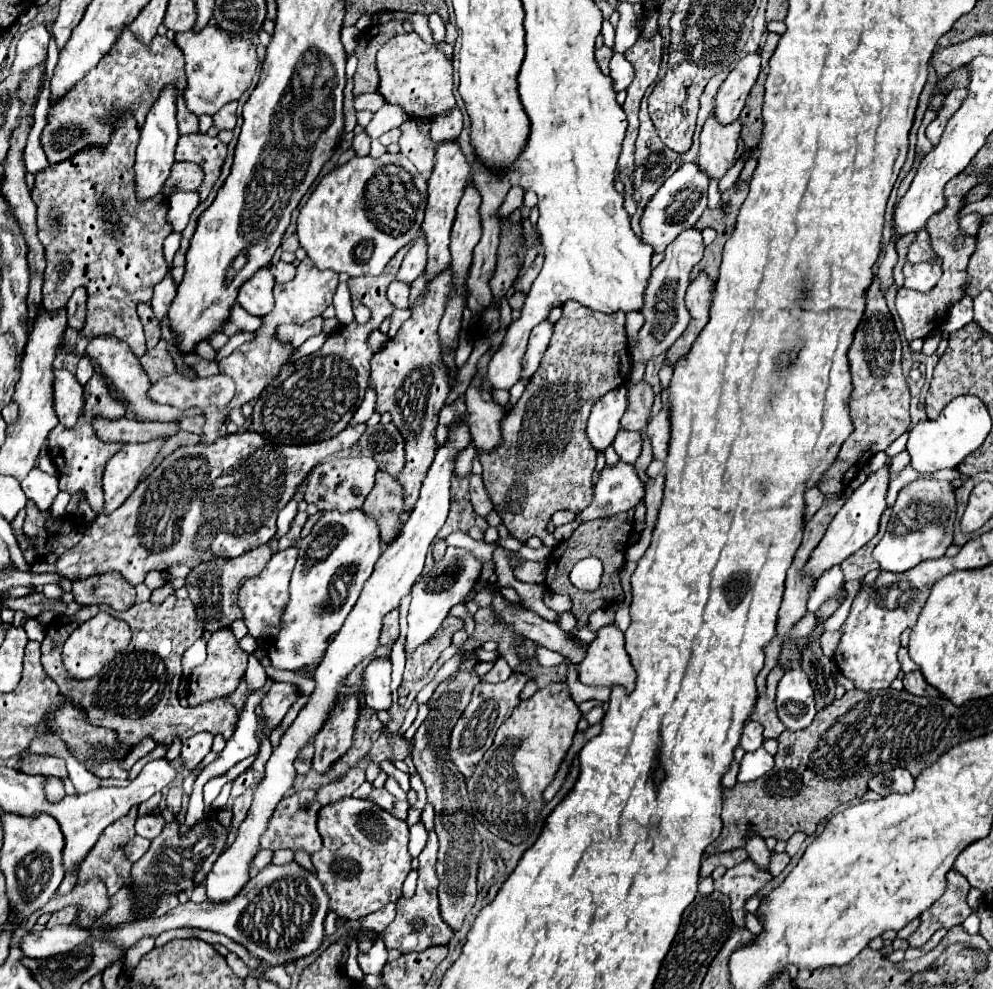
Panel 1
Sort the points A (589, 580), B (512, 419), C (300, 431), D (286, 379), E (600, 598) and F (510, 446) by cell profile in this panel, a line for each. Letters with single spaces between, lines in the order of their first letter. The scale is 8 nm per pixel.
A
B F
C D
E

